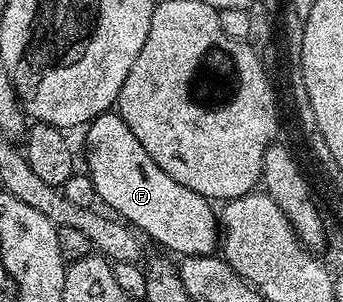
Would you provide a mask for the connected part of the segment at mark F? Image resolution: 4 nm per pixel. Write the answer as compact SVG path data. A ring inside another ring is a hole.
M118 111L102 112L96 120L86 125L87 132L87 168L86 175L90 176L95 195L100 201L104 200L116 217L122 218L132 228L138 230L144 237L156 240L163 248L176 252L176 257L184 256L209 256L216 251L221 240L221 228L217 223L217 212L212 201L207 200L201 194L189 190L189 186L181 186L181 182L173 182L149 154L145 154L145 146L137 142L133 130L125 126L125 122L119 117Z

